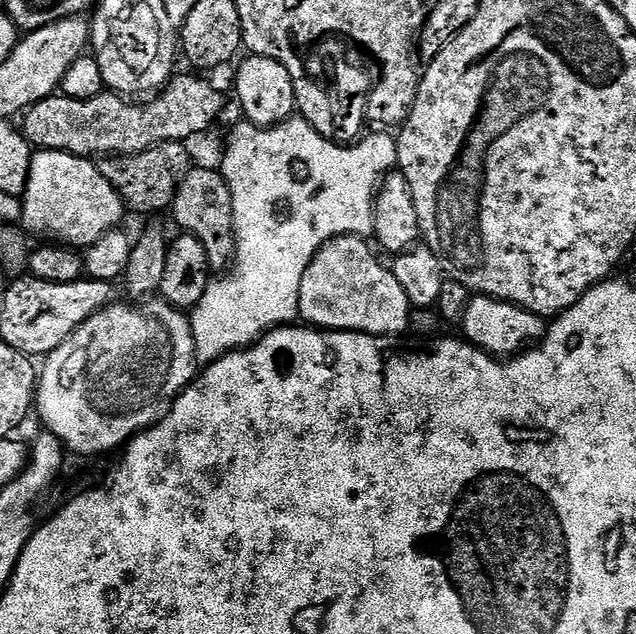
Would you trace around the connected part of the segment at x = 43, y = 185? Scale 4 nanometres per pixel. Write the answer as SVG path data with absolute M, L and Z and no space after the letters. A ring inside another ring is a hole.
M37 151L30 162L28 181L22 193L21 216L22 227L33 237L45 236L45 241L55 242L73 250L87 250L91 244L98 242L113 230L121 227L120 219L126 213L126 205L120 195L106 182L99 167L91 159L75 156L69 152Z

